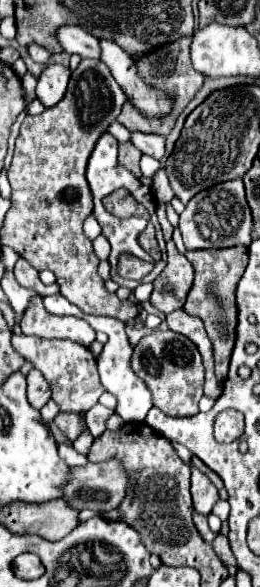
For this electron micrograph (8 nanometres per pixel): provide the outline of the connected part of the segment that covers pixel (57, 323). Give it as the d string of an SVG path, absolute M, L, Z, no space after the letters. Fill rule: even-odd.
M34 296L30 300L20 328L28 336L66 338L82 346L90 346L96 340L96 332L90 328L86 320L74 316L54 316L46 312L40 296Z

